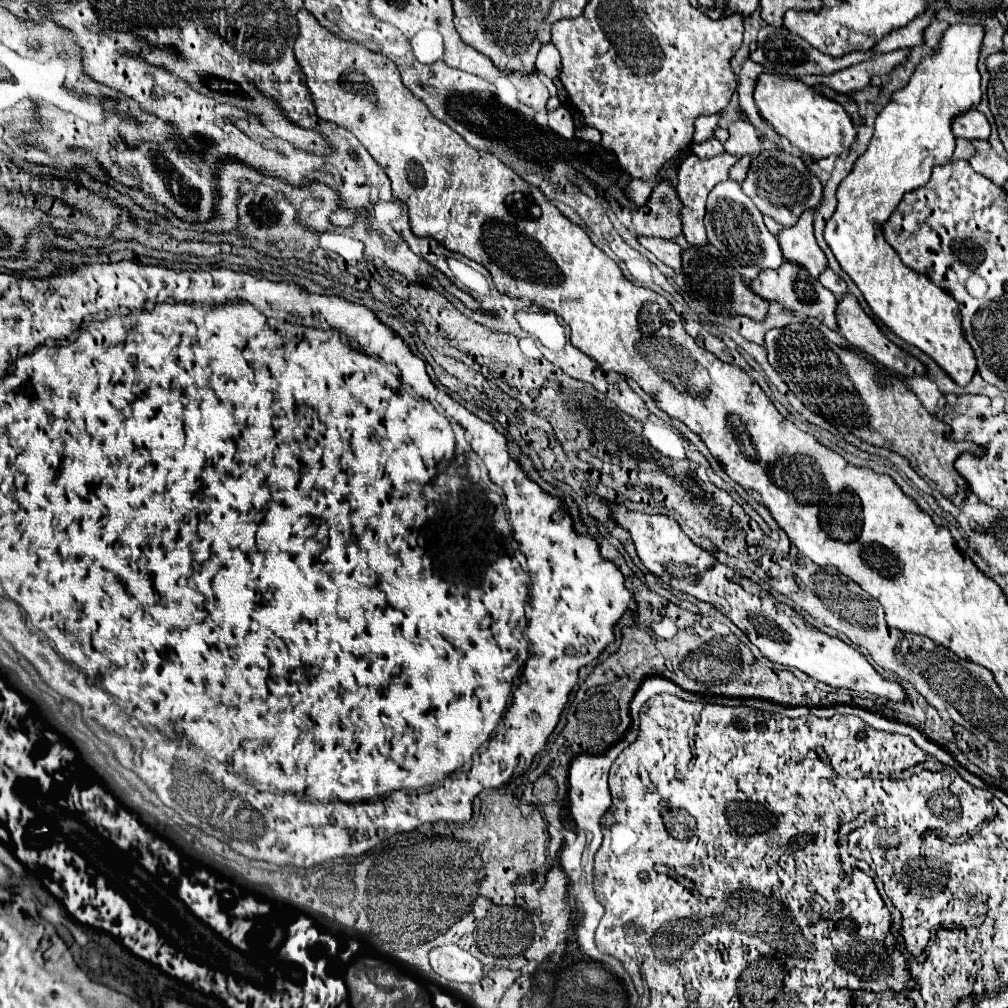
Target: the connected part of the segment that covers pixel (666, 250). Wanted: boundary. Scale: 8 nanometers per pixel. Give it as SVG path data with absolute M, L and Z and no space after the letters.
M639 238L639 244L647 248L651 254L655 254L661 262L671 266L673 270L681 270L681 248L675 240L663 240L663 238Z

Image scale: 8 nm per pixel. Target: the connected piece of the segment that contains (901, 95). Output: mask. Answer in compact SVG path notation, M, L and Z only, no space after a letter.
M953 24L945 30L941 46L935 50L935 54L931 58L925 58L917 66L909 84L903 90L891 94L891 102L879 112L875 120L875 132L873 132L871 144L867 152L861 156L861 160L857 160L853 172L839 184L837 210L825 224L825 242L833 250L839 266L851 276L851 280L861 290L873 314L881 318L883 324L895 336L899 336L907 344L917 346L921 352L931 356L959 386L967 386L977 372L977 358L973 356L973 348L969 348L969 342L965 340L965 334L961 328L959 306L945 290L935 286L927 276L913 272L909 266L905 266L895 254L895 250L883 238L881 228L885 220L891 216L891 212L897 208L905 192L925 186L929 182L933 166L945 166L951 162L951 156L955 150L951 120L955 114L977 106L981 100L981 90L979 90L981 76L977 72L981 40L983 40L983 26Z

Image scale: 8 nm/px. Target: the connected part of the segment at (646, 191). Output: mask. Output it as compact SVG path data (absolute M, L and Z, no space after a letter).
M631 180L627 184L627 188L623 190L623 194L629 198L631 204L635 204L637 208L643 206L651 194L651 184L645 180Z

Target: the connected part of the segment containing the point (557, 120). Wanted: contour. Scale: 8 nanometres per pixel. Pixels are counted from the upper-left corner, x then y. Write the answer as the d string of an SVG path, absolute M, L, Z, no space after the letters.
M565 106L549 112L549 126L563 138L575 138L575 122Z

